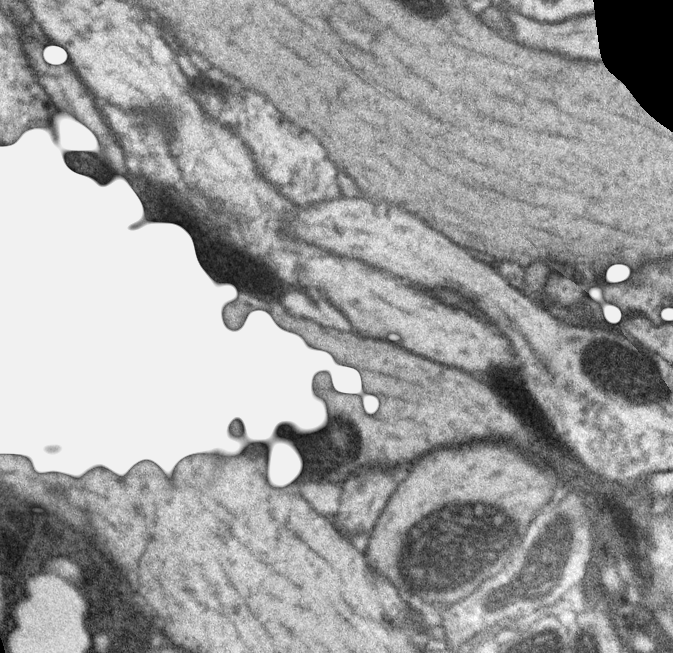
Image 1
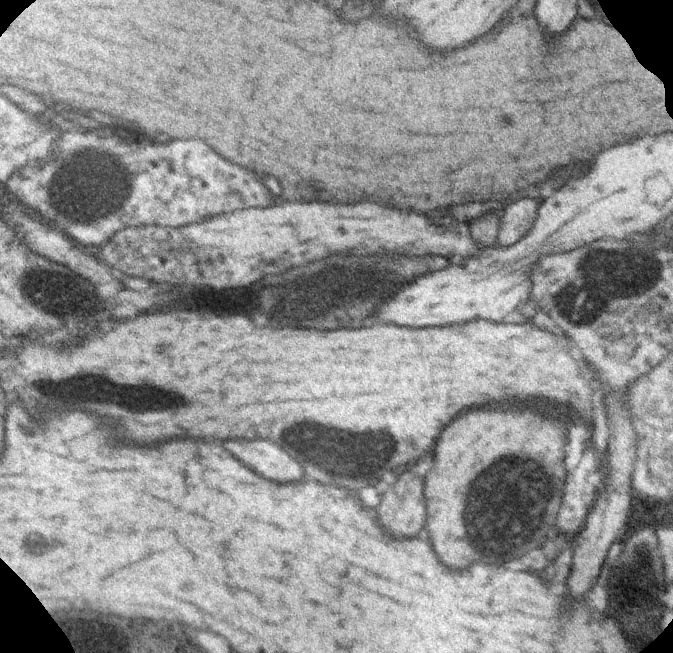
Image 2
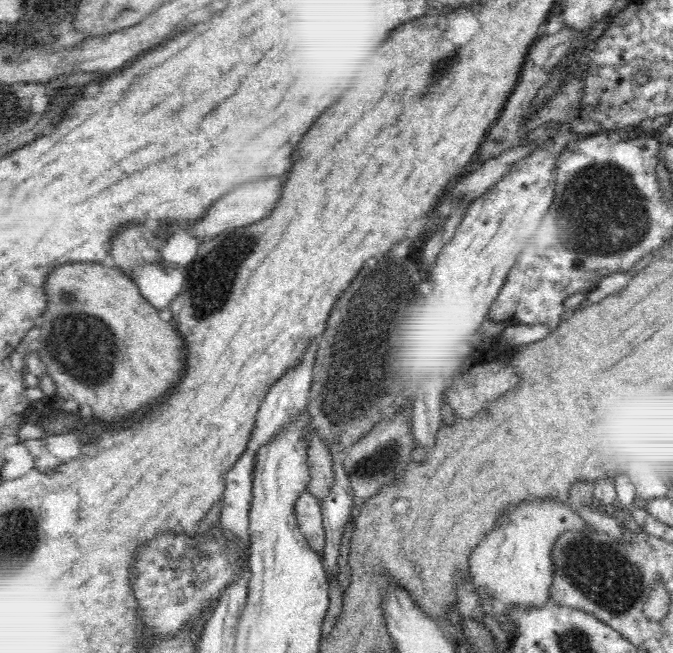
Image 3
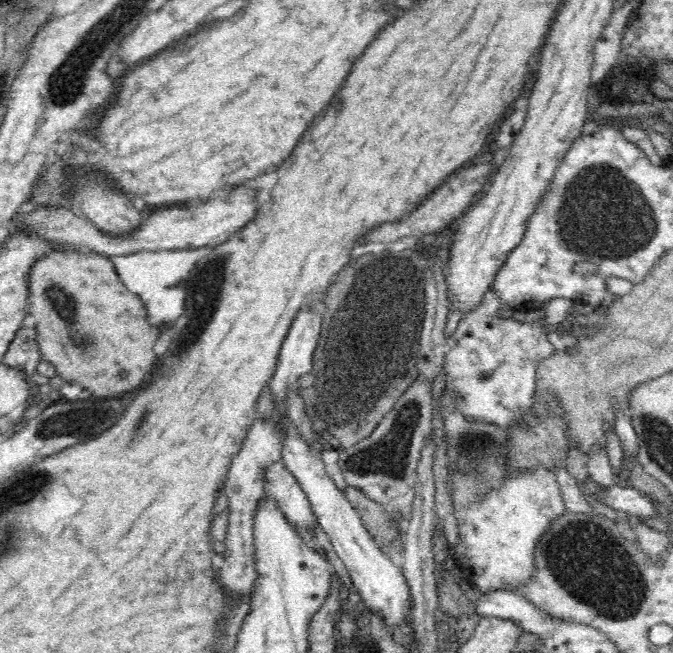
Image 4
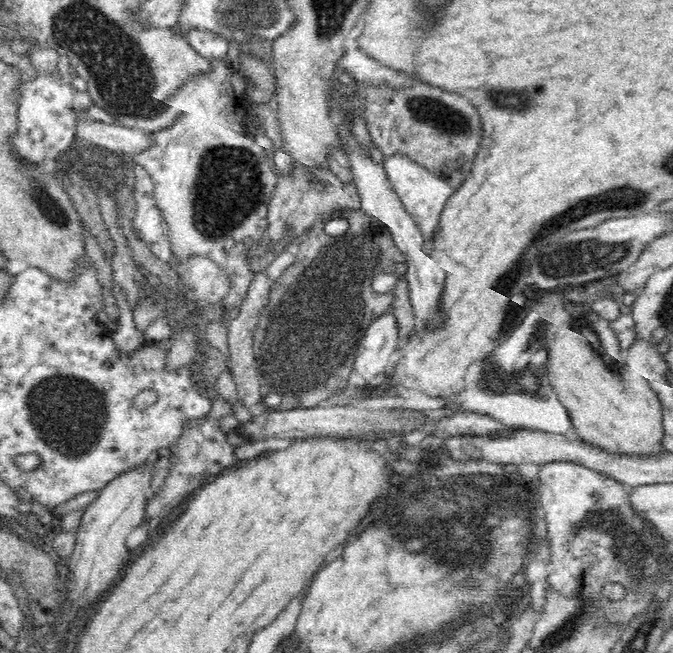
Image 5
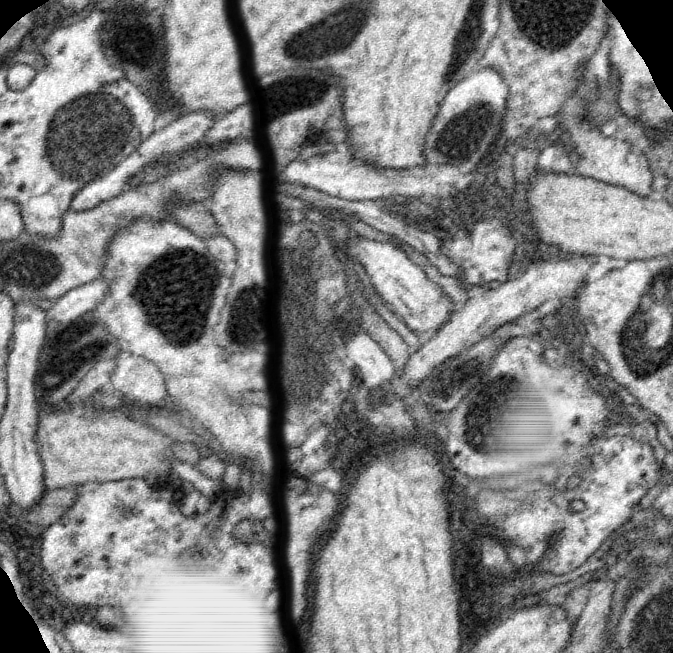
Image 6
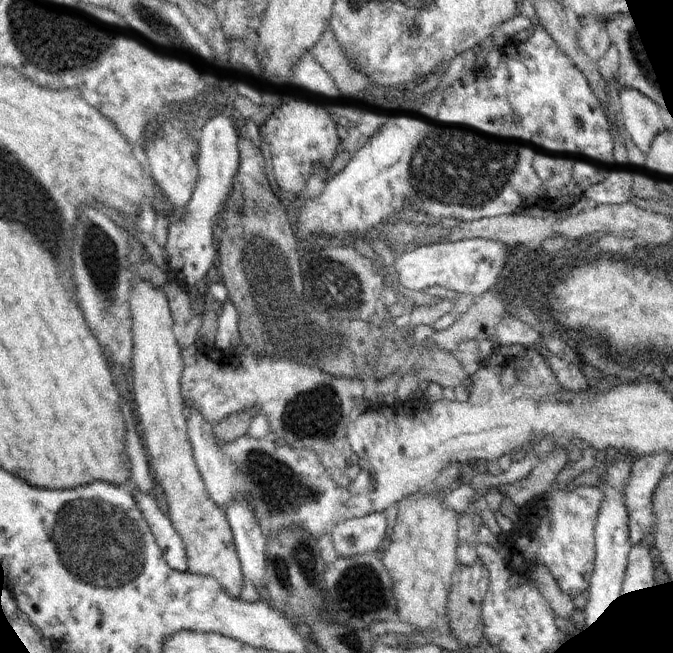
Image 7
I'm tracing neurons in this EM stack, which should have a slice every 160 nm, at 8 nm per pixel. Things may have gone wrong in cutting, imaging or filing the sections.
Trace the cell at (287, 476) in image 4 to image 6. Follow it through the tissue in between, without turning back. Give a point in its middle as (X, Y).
(329, 168)

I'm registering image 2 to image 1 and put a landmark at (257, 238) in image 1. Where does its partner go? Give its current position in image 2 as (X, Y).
(224, 267)

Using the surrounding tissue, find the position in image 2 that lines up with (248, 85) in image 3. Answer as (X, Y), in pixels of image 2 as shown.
(192, 539)

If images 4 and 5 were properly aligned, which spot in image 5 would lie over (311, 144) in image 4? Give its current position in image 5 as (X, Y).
(352, 516)

